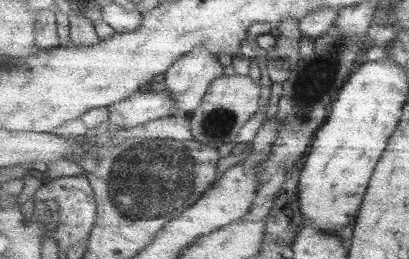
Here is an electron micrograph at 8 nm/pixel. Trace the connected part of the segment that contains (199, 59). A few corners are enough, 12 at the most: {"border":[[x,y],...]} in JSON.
{"border":[[197,48],[166,75],[178,99],[190,118],[216,79],[225,75],[219,54]]}

